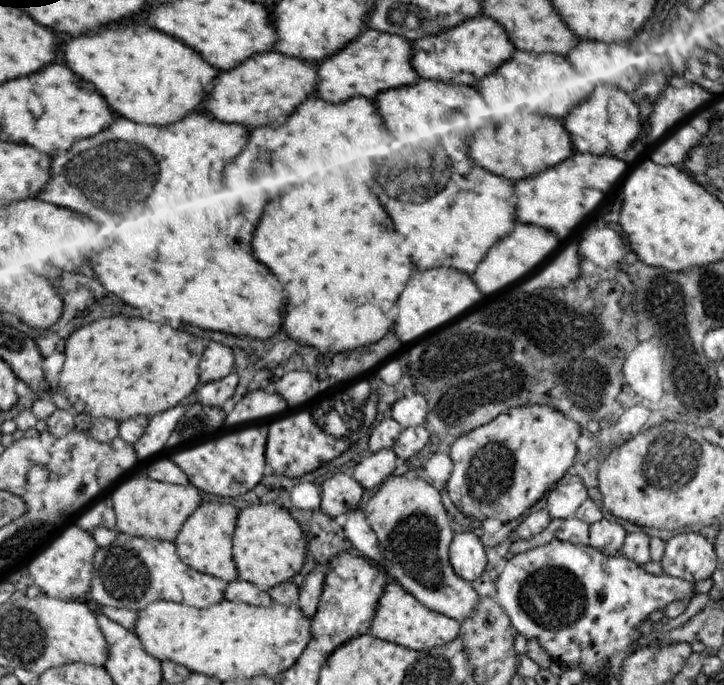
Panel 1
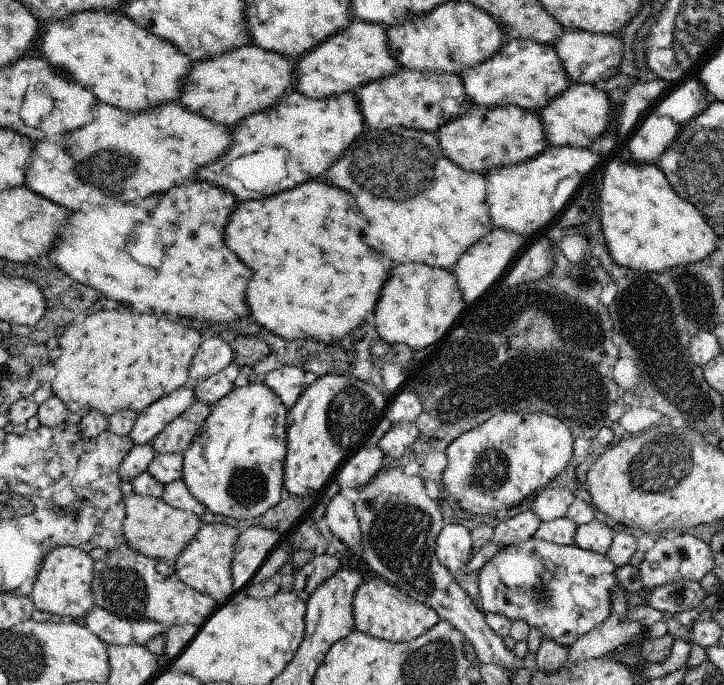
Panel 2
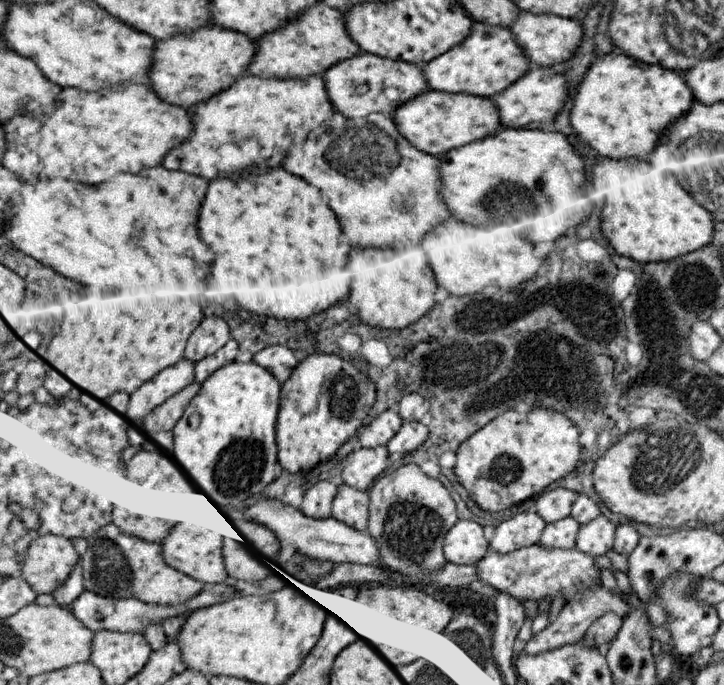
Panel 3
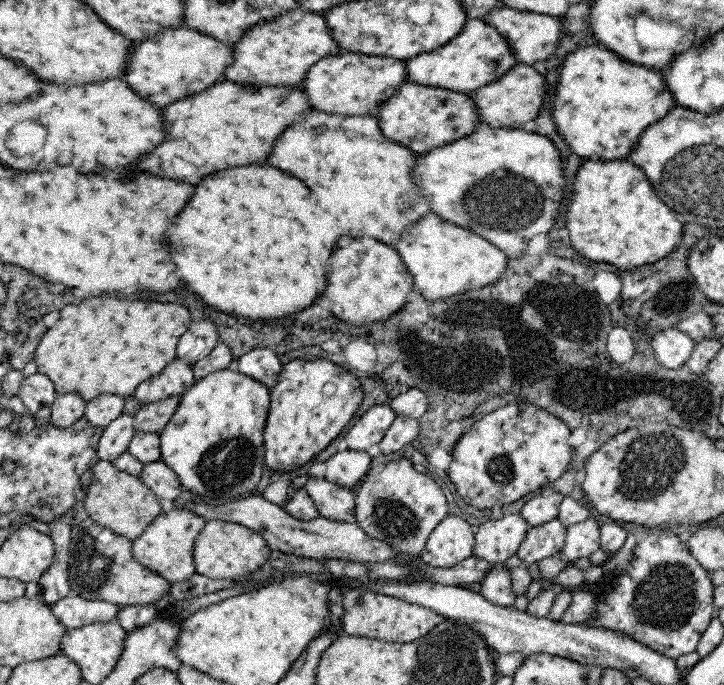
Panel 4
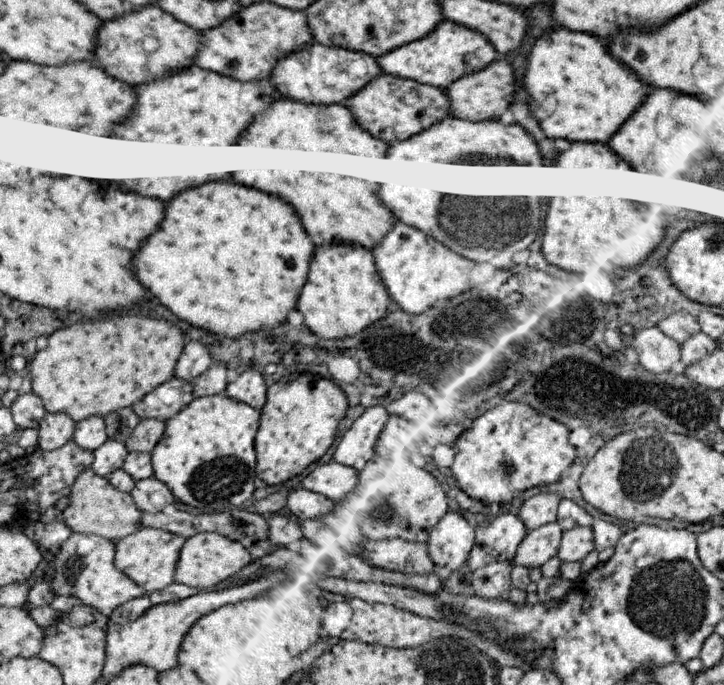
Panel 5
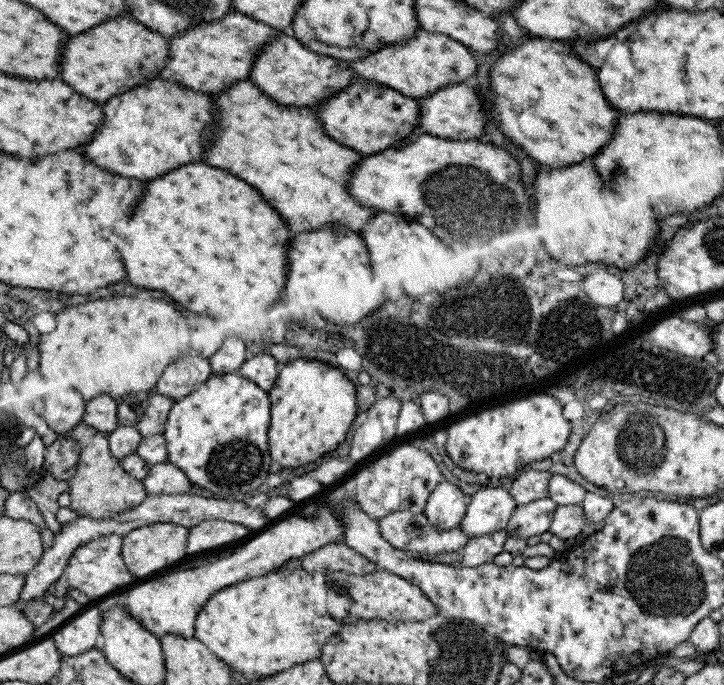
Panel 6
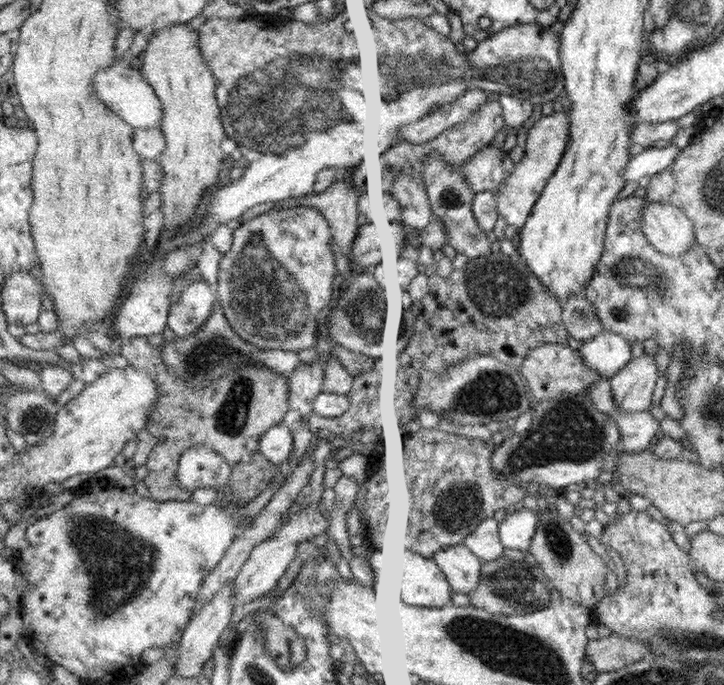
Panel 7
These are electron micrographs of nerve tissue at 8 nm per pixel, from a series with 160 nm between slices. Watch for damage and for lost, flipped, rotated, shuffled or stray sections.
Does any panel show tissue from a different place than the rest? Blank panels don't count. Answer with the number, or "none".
7

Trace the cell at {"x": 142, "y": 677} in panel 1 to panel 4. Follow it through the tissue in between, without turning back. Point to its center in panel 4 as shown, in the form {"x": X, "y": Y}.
{"x": 94, "y": 648}

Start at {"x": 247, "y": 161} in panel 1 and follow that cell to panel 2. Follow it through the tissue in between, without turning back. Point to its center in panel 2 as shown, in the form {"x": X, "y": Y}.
{"x": 314, "y": 132}

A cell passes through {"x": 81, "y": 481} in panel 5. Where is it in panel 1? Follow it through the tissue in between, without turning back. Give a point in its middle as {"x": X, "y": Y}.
{"x": 145, "y": 509}

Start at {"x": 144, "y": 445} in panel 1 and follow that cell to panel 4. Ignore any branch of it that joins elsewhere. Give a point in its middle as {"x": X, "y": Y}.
{"x": 174, "y": 381}

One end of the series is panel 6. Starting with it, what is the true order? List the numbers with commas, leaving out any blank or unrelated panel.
6, 5, 4, 3, 2, 1

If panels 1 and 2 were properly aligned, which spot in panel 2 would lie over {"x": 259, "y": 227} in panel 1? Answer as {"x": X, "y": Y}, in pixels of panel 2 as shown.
{"x": 254, "y": 227}

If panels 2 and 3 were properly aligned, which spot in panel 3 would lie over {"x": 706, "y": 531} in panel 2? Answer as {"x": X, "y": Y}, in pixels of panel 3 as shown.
{"x": 716, "y": 529}

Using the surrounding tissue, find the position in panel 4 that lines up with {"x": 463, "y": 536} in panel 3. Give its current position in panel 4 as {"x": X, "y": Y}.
{"x": 457, "y": 541}

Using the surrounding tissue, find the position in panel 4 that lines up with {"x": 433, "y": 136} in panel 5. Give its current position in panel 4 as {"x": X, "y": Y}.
{"x": 435, "y": 142}

